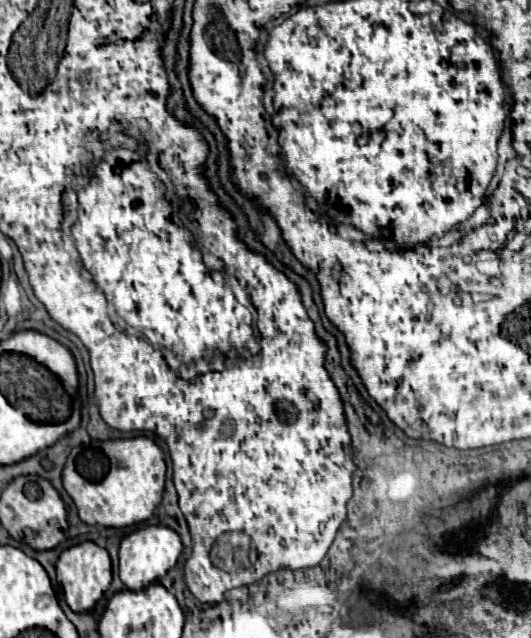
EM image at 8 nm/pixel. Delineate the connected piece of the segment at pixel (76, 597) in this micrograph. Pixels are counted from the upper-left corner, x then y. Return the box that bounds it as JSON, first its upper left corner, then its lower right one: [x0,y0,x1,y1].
[56,542,112,612]

